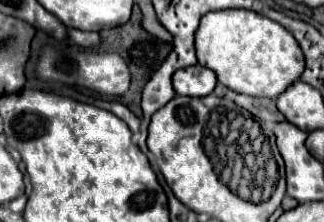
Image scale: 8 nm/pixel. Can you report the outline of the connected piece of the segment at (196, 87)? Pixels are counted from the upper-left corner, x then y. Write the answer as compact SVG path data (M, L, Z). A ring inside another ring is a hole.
M192 65L174 73L172 83L178 95L190 97L204 97L214 91L216 87L216 73L204 65Z

